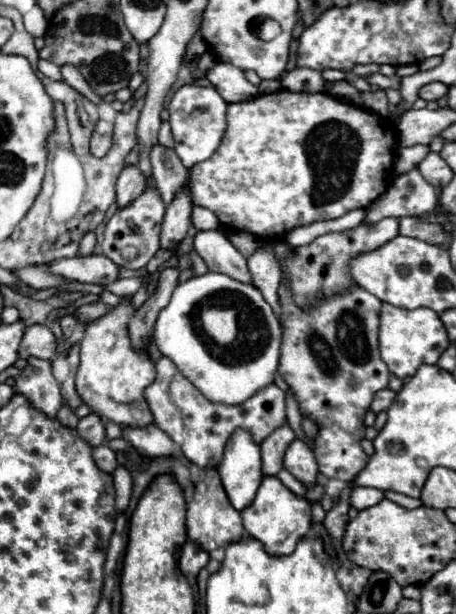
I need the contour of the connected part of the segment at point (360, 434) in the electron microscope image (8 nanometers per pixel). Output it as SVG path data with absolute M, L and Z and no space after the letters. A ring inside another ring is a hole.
M281 281L279 285L279 301L281 301L283 325L285 325L279 373L295 393L303 417L309 417L319 427L319 433L313 439L313 453L315 453L319 471L329 479L341 479L349 483L361 473L361 469L365 469L369 461L369 457L361 449L361 439L365 437L363 417L369 411L373 395L385 389L389 383L389 369L379 357L379 343L377 343L381 301L373 297L369 291L361 287L353 287L351 291L345 291L337 297L321 299L317 305L309 309L301 309L293 303L293 297L285 281Z

